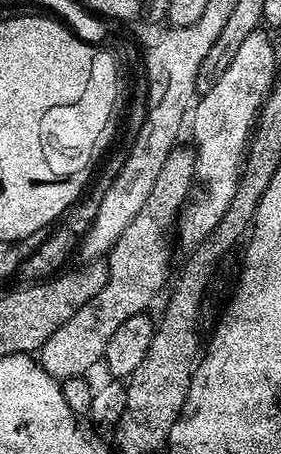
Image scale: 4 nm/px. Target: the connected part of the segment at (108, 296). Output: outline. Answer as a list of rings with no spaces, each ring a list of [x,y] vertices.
[[[189,146],[173,148],[171,154],[167,154],[167,162],[163,162],[159,179],[155,182],[155,187],[151,189],[147,202],[140,208],[139,214],[135,214],[135,218],[131,218],[131,226],[127,226],[127,230],[123,230],[119,242],[115,242],[115,246],[108,252],[109,277],[103,290],[99,290],[99,294],[95,294],[95,298],[91,298],[91,302],[84,304],[78,312],[71,314],[71,318],[67,318],[67,322],[63,322],[63,326],[59,326],[59,330],[55,330],[55,334],[51,334],[51,338],[47,338],[47,342],[39,349],[39,363],[47,374],[51,374],[59,382],[67,378],[89,374],[96,364],[102,363],[105,347],[111,334],[115,334],[115,330],[119,330],[119,326],[123,326],[123,322],[127,322],[127,318],[142,315],[146,311],[145,307],[156,298],[157,291],[165,283],[167,283],[166,285],[170,283],[169,244],[165,241],[165,235],[168,232],[170,235],[175,224],[175,217],[190,199],[196,179],[197,157],[194,149]]]

